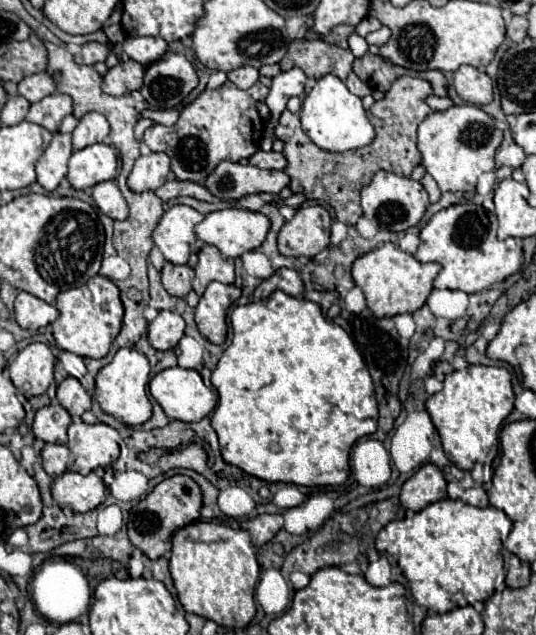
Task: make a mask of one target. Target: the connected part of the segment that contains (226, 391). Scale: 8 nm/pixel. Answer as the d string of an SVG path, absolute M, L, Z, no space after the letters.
M274 291L270 297L262 301L254 301L244 307L236 307L230 315L234 339L230 347L222 353L216 369L212 371L212 385L218 391L218 407L214 409L212 415L212 427L218 435L220 441L220 451L226 463L240 467L252 477L264 479L264 481L282 481L282 483L292 483L300 487L320 487L320 485L342 485L348 475L350 475L350 449L352 445L366 435L372 435L378 425L378 403L376 403L376 393L374 393L374 383L372 377L364 365L364 359L360 351L356 349L354 341L350 335L336 323L330 323L322 315L322 307L314 301L308 299L298 299L292 295L286 295L282 291Z

